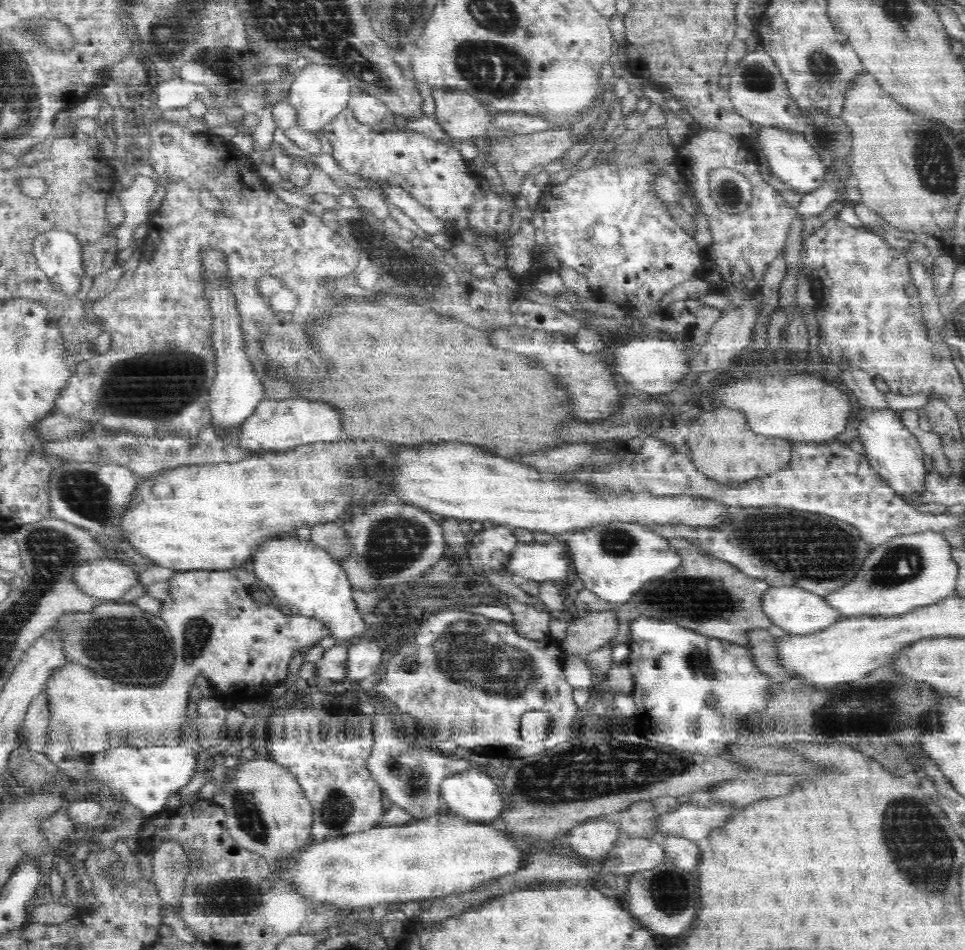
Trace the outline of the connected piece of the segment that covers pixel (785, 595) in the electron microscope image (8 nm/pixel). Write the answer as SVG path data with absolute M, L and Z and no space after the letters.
M794 586L770 587L762 599L762 608L773 620L773 624L787 630L792 635L809 635L822 631L844 618L824 596Z

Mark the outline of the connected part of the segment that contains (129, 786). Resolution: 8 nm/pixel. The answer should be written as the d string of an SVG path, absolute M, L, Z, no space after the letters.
M162 745L139 749L117 749L113 748L93 756L93 763L90 766L90 773L102 781L108 781L110 787L122 791L128 801L140 809L142 814L153 814L163 810L164 804L169 796L177 794L182 786L186 786L198 772L198 751L186 746Z

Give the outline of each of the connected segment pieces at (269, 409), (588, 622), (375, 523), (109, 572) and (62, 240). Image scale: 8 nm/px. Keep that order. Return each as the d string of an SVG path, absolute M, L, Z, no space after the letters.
M302 396L284 400L265 398L243 424L240 447L246 448L246 452L288 451L302 444L340 440L343 420L342 412L336 406L322 400Z
M614 606L598 612L586 609L584 616L575 618L576 620L569 622L567 637L563 640L563 650L566 654L579 656L594 652L620 634Z
M382 502L376 508L368 510L366 514L362 513L362 516L356 516L352 520L352 530L349 535L353 540L354 551L357 552L357 555L343 564L354 588L364 590L381 587L393 588L415 577L420 577L422 572L427 572L444 556L443 528L436 522L439 520L436 520L434 515L426 510L420 510L414 504L390 504L390 502Z
M92 560L75 572L78 587L98 601L114 601L138 584L139 572L134 565L120 560Z
M52 229L35 236L34 256L52 289L63 296L76 294L85 278L83 246L74 232Z

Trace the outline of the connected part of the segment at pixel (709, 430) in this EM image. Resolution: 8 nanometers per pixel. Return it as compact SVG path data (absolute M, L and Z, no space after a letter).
M721 404L711 411L697 411L696 418L688 424L688 445L690 445L691 459L706 476L717 480L720 484L736 485L776 472L784 468L790 461L793 453L794 442L784 437L758 434L750 425L746 413L737 406Z

